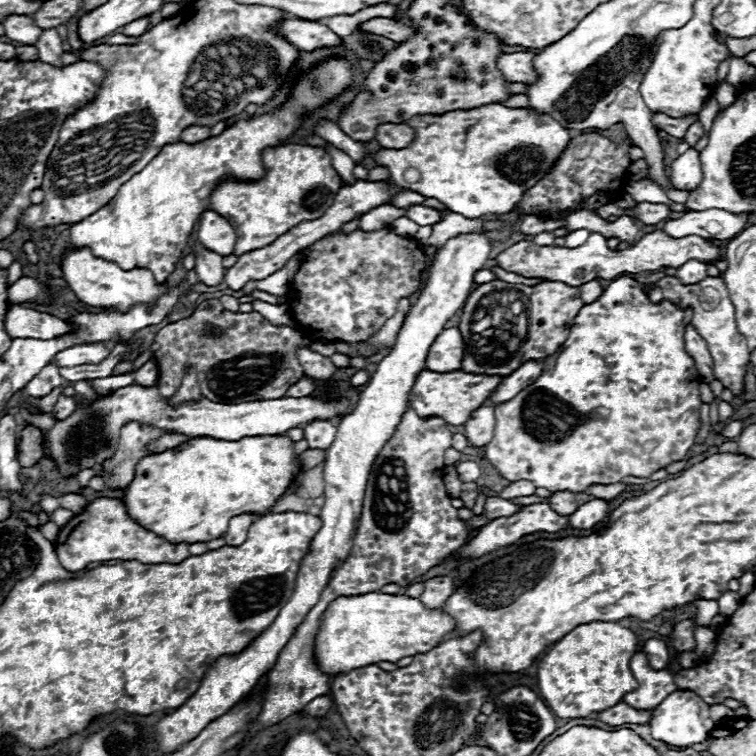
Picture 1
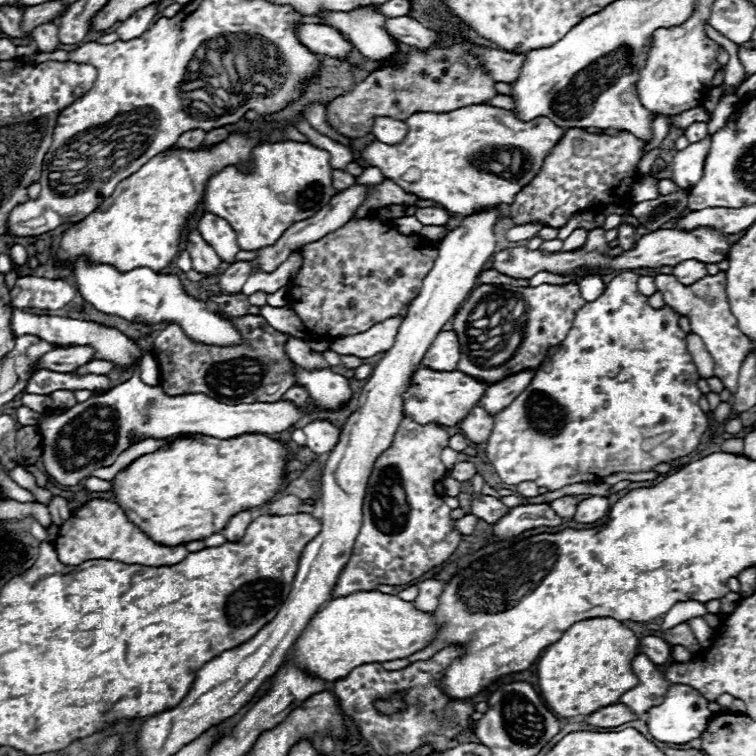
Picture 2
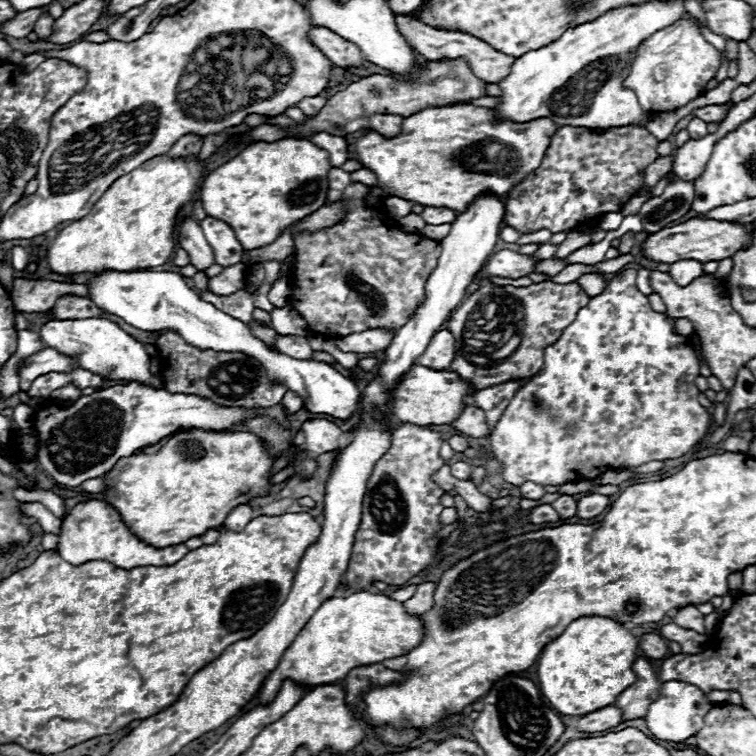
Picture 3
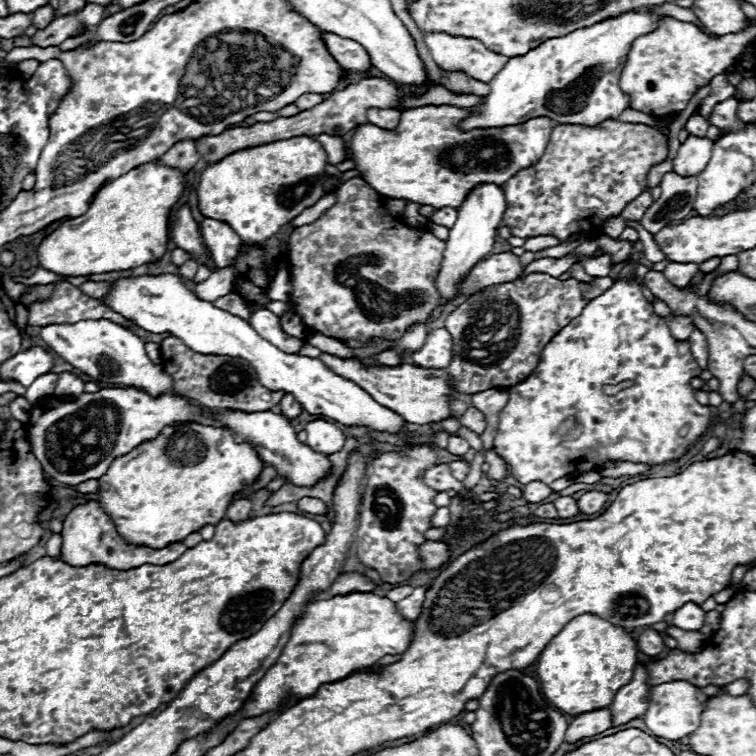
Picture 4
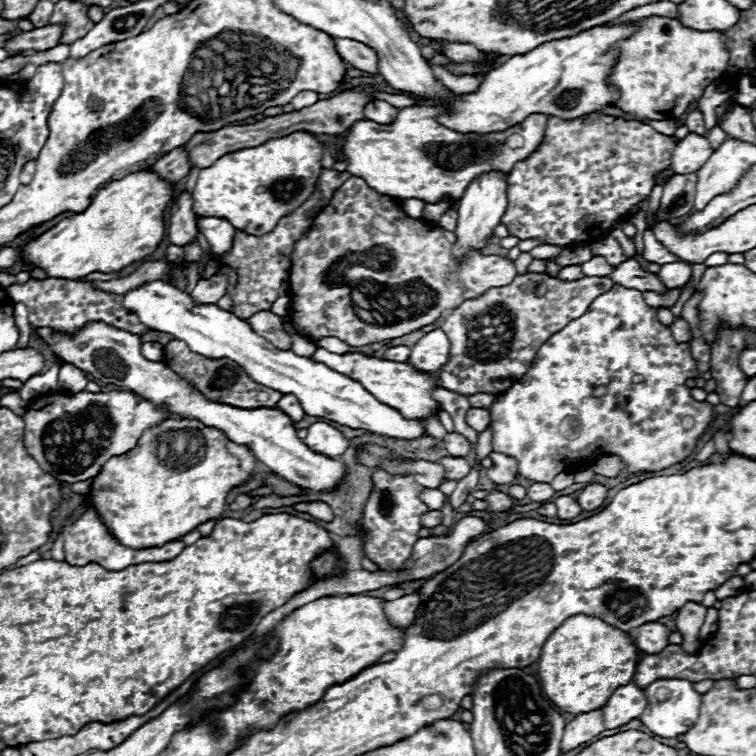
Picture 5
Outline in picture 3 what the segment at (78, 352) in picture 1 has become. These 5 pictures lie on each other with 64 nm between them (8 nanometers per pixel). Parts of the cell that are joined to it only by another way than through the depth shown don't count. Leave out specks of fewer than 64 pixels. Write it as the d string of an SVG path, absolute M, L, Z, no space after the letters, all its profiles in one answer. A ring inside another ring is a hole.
M44 348L38 354L30 356L26 364L20 370L20 388L26 392L30 388L30 382L46 372L68 372L78 368L76 356L62 356L60 352L54 352L54 348Z

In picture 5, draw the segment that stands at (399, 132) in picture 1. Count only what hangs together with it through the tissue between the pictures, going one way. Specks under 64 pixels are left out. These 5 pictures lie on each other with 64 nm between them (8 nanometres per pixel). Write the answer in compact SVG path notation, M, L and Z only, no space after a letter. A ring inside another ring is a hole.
M374 100L374 102L366 104L366 108L364 108L364 118L374 120L378 124L392 124L396 120L396 116L398 116L398 110L384 100Z

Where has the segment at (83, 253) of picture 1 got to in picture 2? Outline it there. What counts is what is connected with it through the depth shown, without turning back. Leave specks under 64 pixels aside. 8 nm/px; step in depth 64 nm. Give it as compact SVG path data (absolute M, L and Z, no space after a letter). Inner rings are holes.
M78 258L72 266L78 294L92 304L96 310L106 314L116 314L124 320L138 320L140 324L180 324L192 340L228 346L238 344L240 334L232 328L230 322L204 310L204 302L188 296L176 276L156 274L150 268L134 268L130 272L120 272L110 264L88 264L86 258Z

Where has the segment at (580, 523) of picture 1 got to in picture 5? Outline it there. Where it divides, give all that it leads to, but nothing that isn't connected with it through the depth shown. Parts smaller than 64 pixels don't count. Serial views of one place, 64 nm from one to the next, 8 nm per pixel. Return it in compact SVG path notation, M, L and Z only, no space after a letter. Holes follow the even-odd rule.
M588 484L580 496L578 496L578 504L582 510L590 512L594 508L600 508L606 500L606 494L608 494L608 488L602 486L602 484Z

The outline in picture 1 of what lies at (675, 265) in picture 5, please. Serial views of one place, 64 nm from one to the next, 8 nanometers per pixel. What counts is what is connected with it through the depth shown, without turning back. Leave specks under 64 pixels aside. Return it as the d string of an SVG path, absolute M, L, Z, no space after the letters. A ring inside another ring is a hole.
M688 260L686 264L682 264L676 270L676 276L684 282L684 284L696 284L698 280L704 280L706 274L706 264L700 260Z

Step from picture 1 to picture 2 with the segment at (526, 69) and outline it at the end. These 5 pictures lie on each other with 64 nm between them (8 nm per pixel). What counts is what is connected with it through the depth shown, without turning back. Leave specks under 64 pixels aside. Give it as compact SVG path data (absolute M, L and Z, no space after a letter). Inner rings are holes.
M480 46L478 48L482 62L486 66L486 70L492 72L496 82L514 82L520 76L522 64L526 60L526 54L510 54L498 48L486 48Z

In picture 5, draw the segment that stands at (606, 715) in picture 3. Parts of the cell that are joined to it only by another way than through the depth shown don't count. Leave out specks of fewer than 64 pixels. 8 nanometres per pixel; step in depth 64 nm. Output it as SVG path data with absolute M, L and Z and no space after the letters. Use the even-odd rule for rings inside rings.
M592 710L592 712L586 712L586 714L578 714L572 722L566 724L560 750L562 752L572 750L572 748L580 746L582 742L588 742L590 738L594 738L602 730L606 730L606 728L604 728L604 716L602 716L600 710Z

